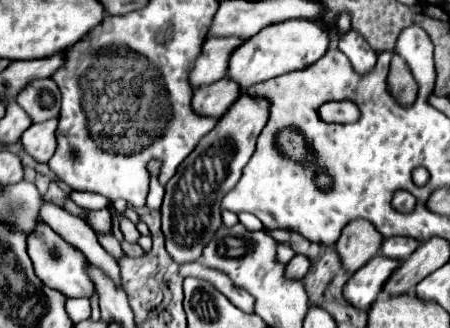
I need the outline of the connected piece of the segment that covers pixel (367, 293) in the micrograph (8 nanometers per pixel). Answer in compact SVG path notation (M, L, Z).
M381 254L373 256L363 268L359 268L345 284L343 288L343 296L345 300L359 310L369 310L373 300L377 300L379 292L381 292L381 284L385 284L385 280L397 270L401 262L399 260L391 260L385 258Z

